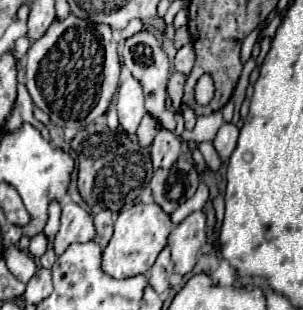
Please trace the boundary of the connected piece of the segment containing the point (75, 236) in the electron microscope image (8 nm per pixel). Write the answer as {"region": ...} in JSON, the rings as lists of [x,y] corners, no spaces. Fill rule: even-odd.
{"region":[[[74,202],[62,204],[62,218],[60,230],[52,242],[56,256],[60,256],[72,242],[90,242],[94,238],[94,224],[92,216]]]}

